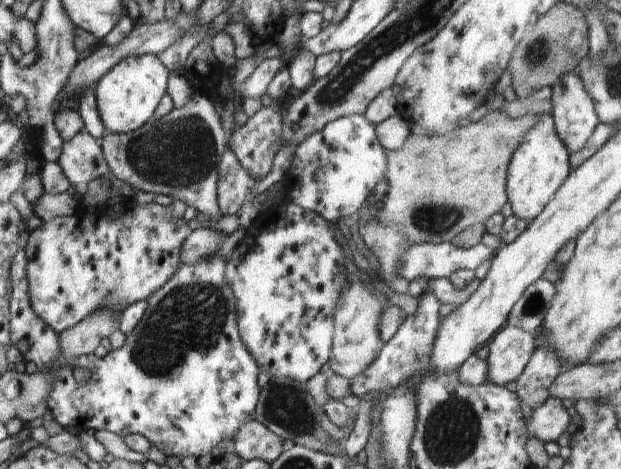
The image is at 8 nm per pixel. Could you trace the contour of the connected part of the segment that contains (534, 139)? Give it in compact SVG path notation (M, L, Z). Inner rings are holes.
M538 114L537 117L538 123L524 135L522 143L514 151L506 179L506 194L513 216L529 222L542 213L571 171L571 154L559 139L551 115Z

